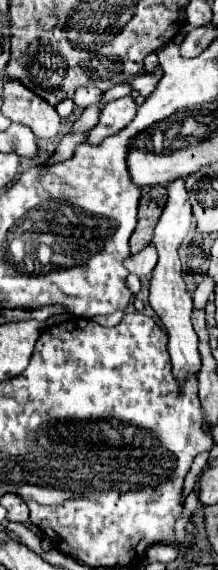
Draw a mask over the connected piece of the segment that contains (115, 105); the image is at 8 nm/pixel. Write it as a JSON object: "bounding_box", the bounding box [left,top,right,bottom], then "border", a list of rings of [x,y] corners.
{"bounding_box":[87,95,137,145],"border":[[[131,95],[107,103],[103,107],[103,113],[101,113],[99,123],[89,131],[87,141],[93,143],[93,145],[97,145],[105,137],[119,133],[121,129],[125,129],[133,121],[135,111],[137,111],[137,105],[135,105],[135,99]]]}

